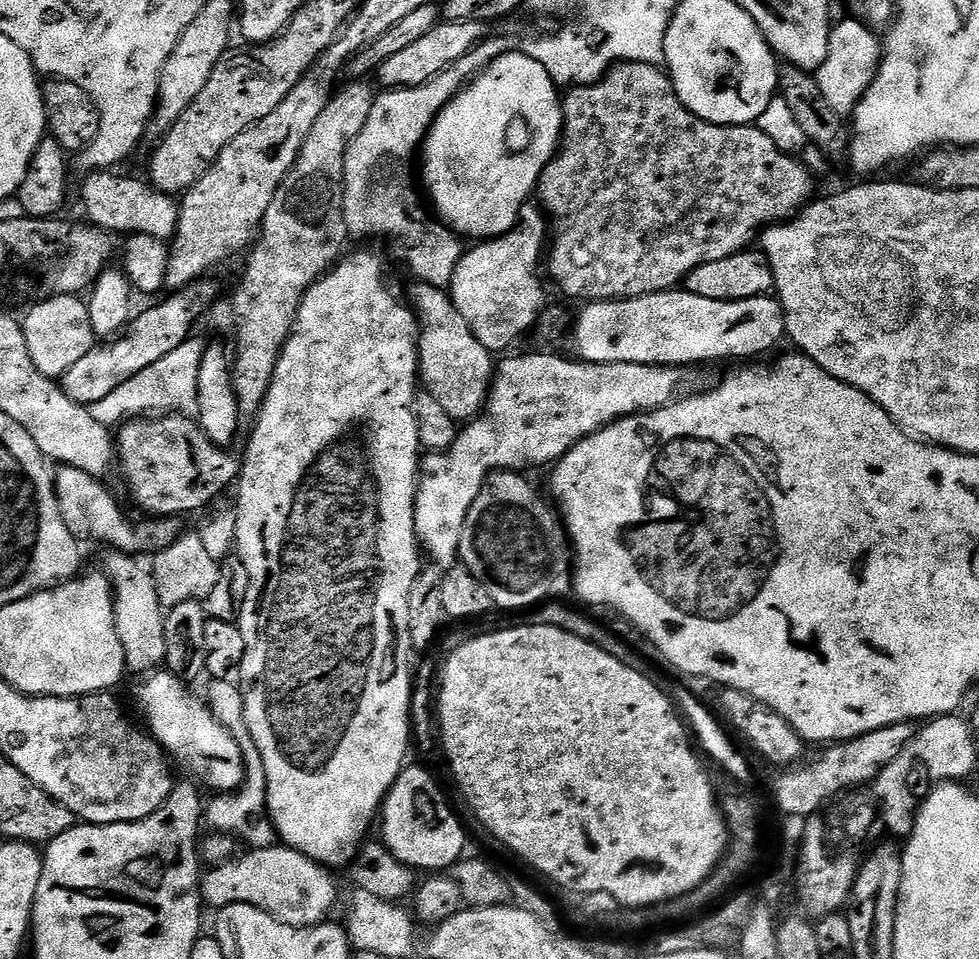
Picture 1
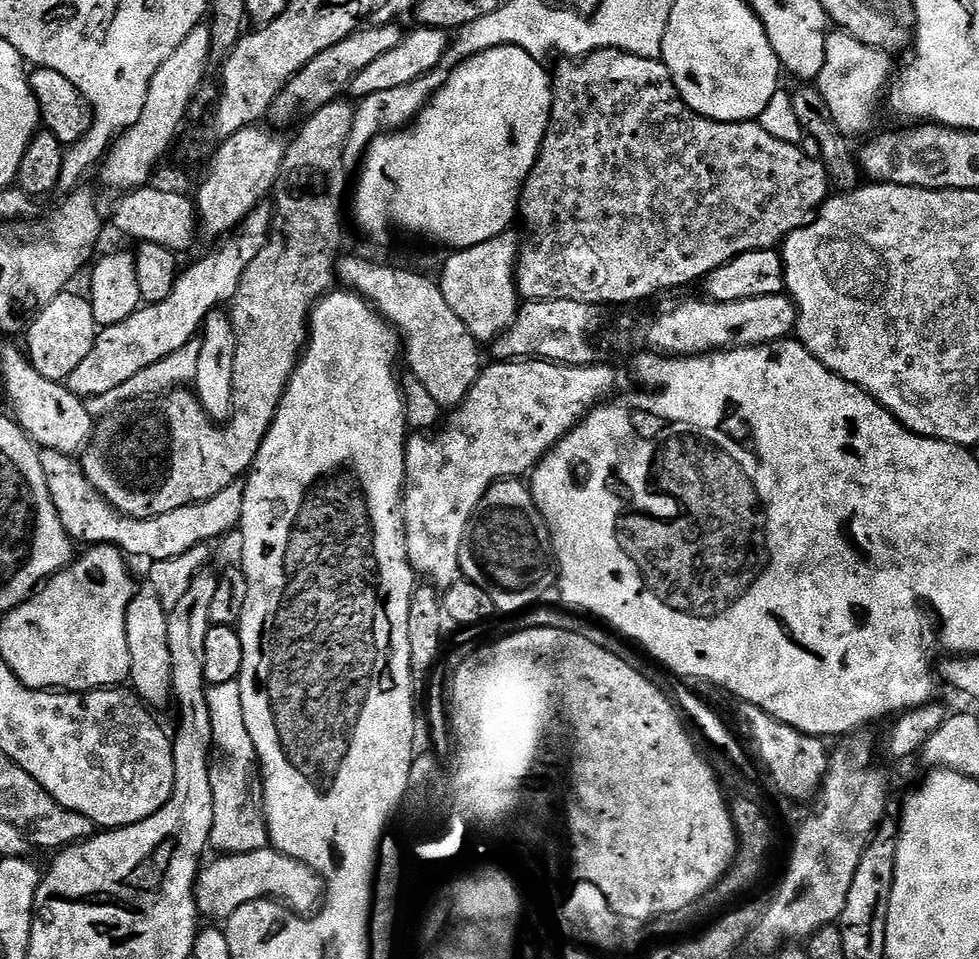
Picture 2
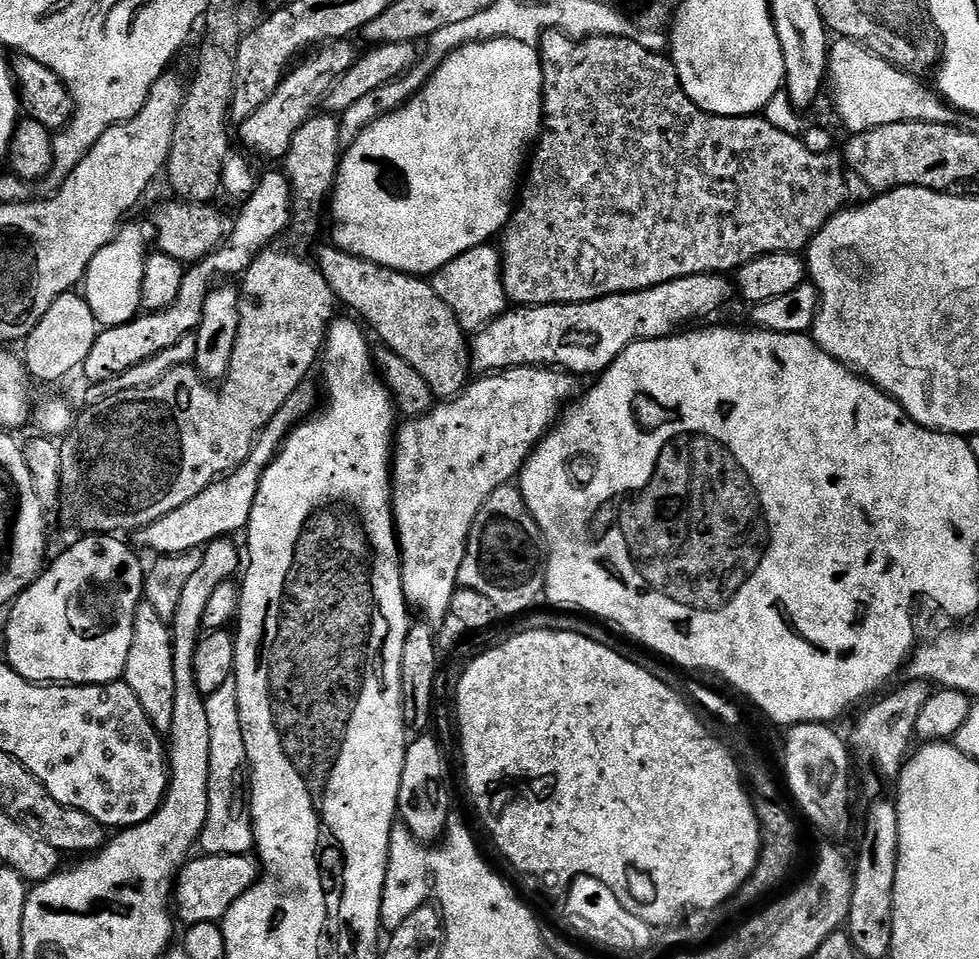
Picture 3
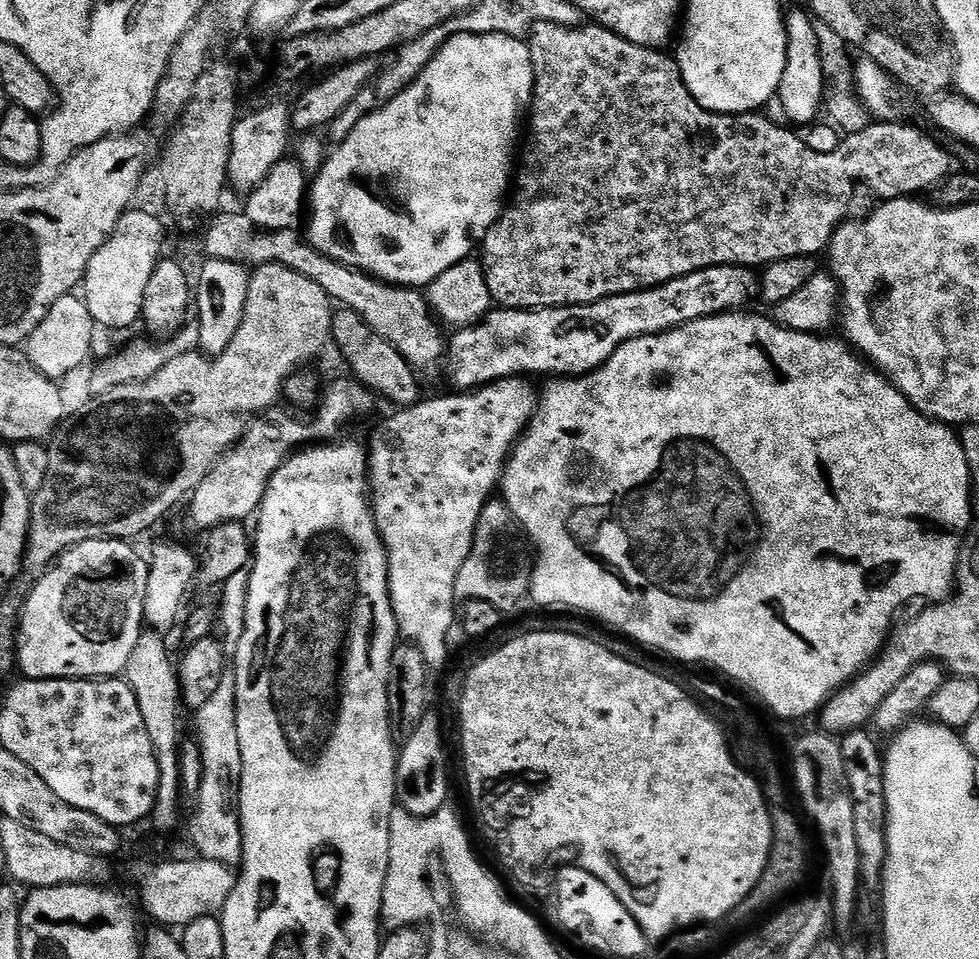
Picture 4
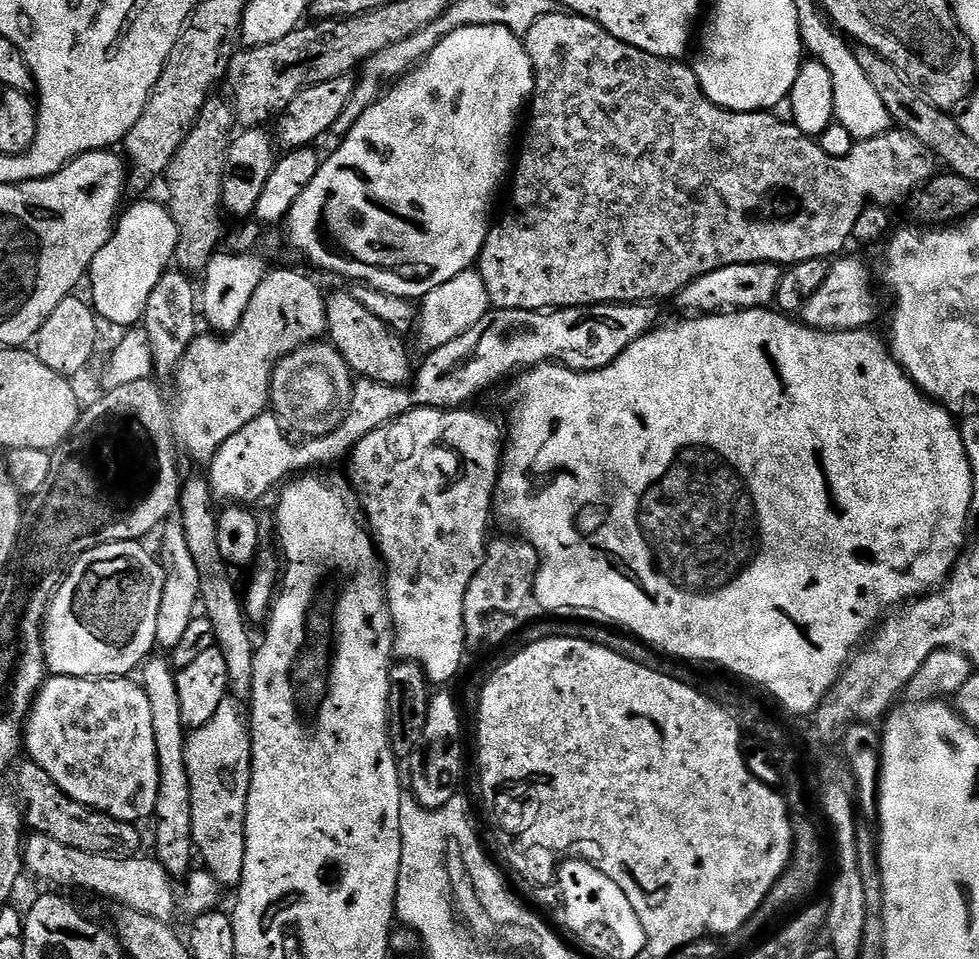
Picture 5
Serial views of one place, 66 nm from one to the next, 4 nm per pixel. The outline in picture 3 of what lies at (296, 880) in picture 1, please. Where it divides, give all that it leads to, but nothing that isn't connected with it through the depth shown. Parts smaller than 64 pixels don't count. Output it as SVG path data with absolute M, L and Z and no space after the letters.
M251 855L198 856L189 859L174 881L174 912L179 919L180 916L184 919L185 925L223 921L230 906L234 906L234 902L238 902L238 898L242 898L258 879L258 864Z

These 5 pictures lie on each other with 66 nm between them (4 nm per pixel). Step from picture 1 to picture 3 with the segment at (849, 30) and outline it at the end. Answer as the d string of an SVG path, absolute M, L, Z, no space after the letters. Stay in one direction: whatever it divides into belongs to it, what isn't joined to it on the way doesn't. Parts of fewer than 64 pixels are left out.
M840 38L828 49L828 75L827 87L832 87L832 104L836 107L836 116L849 128L849 133L869 132L882 123L880 108L917 108L917 113L922 114L923 119L935 124L956 124L958 113L955 108L949 106L931 87L923 84L923 79L917 78L913 73L903 72L890 62L886 62L878 54L874 54L868 48L863 48L858 42L847 38Z

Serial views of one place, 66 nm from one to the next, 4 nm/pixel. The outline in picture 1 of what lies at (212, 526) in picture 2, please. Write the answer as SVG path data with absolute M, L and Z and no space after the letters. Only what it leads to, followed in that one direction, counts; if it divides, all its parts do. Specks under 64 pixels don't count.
M60 466L55 469L54 483L56 486L56 501L62 514L62 522L70 530L70 534L76 537L77 541L97 540L100 546L111 546L117 548L119 552L129 554L141 554L148 552L155 554L170 547L182 533L180 520L176 518L156 518L152 524L131 524L124 520L120 513L120 508L116 505L116 500L103 488L101 481L97 477L86 474L74 466Z

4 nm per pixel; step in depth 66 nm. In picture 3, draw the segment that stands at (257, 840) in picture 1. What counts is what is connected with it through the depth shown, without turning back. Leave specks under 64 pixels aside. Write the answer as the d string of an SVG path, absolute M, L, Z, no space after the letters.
M235 679L227 680L214 694L205 699L206 718L210 718L210 786L208 787L208 817L206 826L200 832L199 847L210 856L246 856L253 851L256 839L252 833L252 817L247 803L240 801L232 779L236 776L236 767L242 764L241 758L246 757L246 742L242 738L242 722L240 721L240 707L236 693Z

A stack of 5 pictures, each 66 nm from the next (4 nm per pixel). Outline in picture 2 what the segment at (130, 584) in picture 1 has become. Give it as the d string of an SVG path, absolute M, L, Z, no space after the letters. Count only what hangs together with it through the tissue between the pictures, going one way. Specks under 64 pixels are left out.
M137 591L132 597L130 606L126 610L126 646L130 650L130 677L131 691L140 697L149 709L157 710L165 700L172 695L172 671L170 670L170 642L168 641L168 613L164 612L162 602L155 592Z

